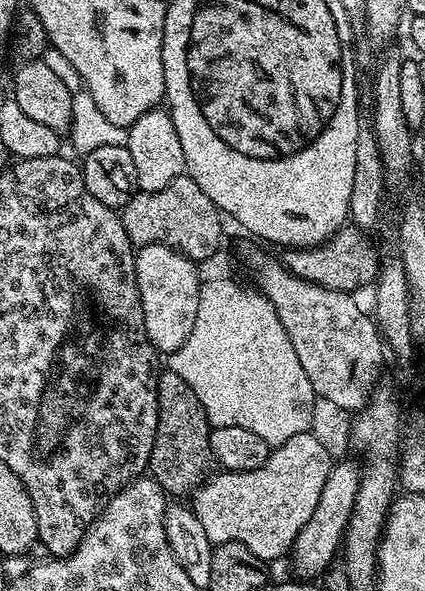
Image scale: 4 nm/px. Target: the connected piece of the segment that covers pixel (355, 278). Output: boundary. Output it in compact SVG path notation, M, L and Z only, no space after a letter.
M347 223L320 246L302 250L301 259L290 261L289 268L301 279L308 279L321 287L355 293L357 289L372 286L380 275L379 251L370 235L368 230Z

